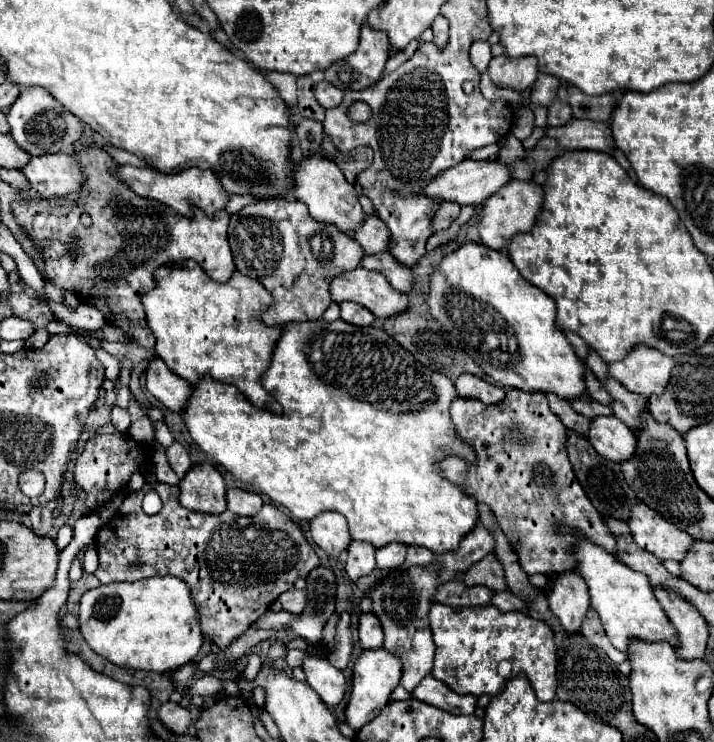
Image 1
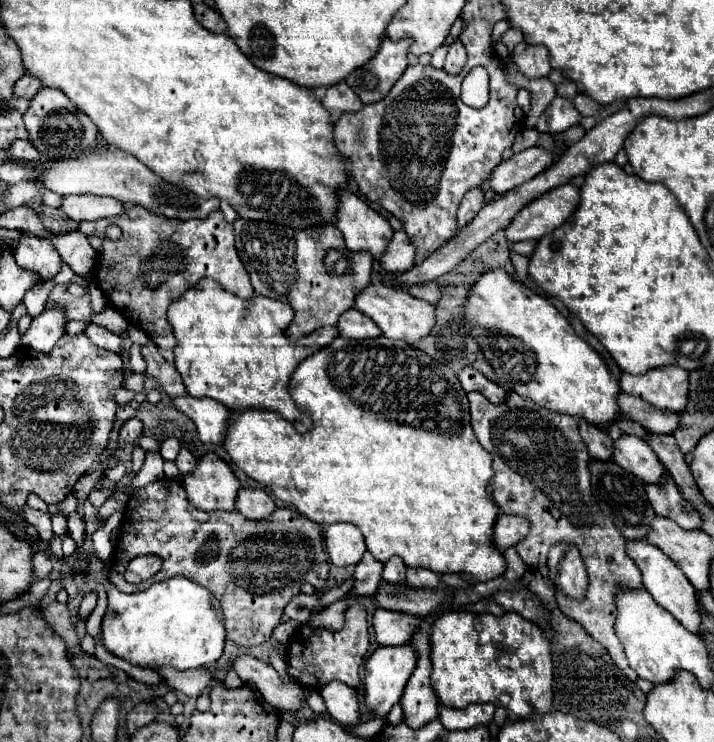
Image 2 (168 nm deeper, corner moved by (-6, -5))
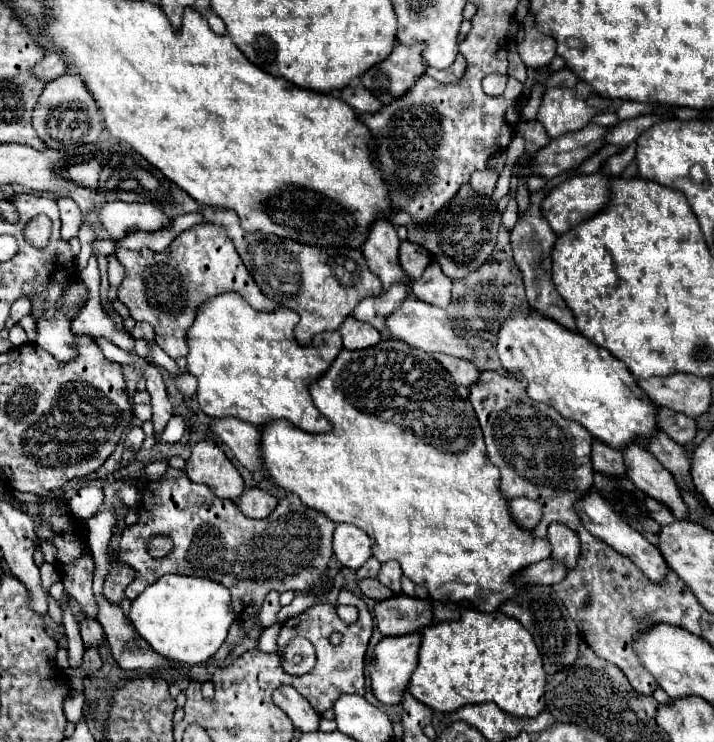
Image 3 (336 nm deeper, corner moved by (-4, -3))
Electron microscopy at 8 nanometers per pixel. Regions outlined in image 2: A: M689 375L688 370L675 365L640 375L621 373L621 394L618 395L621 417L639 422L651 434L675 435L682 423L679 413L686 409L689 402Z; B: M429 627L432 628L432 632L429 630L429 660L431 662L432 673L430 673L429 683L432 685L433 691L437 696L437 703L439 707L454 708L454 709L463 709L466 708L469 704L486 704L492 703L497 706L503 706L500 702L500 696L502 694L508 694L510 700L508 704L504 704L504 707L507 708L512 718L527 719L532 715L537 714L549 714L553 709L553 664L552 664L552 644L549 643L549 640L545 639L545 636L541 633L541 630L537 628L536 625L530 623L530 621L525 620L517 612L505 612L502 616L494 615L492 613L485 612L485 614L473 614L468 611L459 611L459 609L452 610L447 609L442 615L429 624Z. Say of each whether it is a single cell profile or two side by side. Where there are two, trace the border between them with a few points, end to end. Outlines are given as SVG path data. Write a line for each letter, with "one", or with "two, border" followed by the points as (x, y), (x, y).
A: two, border (621, 392), (630, 393), (657, 407), (667, 408), (678, 413)
B: one

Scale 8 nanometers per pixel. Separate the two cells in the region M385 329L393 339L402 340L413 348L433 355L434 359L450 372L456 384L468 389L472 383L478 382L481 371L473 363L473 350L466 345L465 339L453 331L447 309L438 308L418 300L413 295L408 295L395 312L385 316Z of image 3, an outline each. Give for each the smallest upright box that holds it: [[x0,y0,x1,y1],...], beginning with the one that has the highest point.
[[385,295,473,361],[433,353,481,389]]

